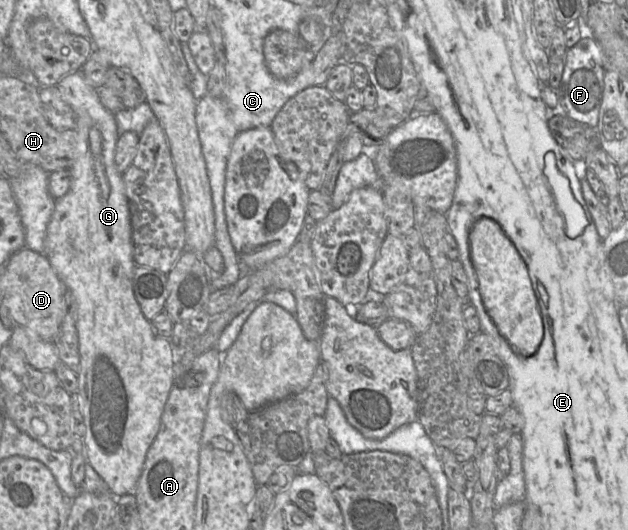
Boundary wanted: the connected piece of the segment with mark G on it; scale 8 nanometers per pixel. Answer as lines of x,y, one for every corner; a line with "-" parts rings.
76,71
71,75
63,77
57,84
63,99
71,106
76,116
76,136
75,136
75,158
69,169
71,174
71,186
69,191
61,198
56,199
54,212
49,221
44,241
43,254
49,260
51,266
69,289
76,302
76,329
78,332
80,367
77,374
80,407
85,424
84,442
86,446
86,463
89,463
97,474
107,484
109,491
115,496
120,497
135,490
138,480
142,474
146,454
154,441
161,422
170,390
174,384
174,363
176,363
176,349
173,347
170,338
158,336
151,326
151,321
143,315
139,303
133,291
133,276
136,264
133,257
132,226
128,200
122,174
115,166
114,156
116,144
119,138
119,131
115,120
115,114
107,110
101,103
97,89
91,87
84,79
81,71

